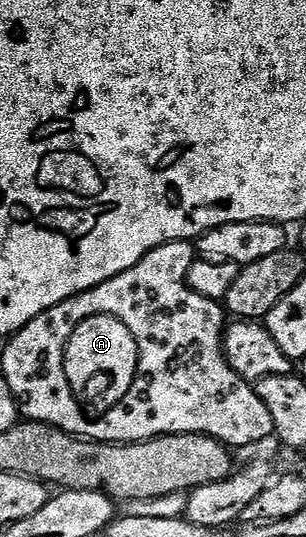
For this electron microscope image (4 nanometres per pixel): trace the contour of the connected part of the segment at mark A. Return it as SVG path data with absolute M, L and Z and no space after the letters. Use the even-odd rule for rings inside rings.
M107 314L88 317L74 327L65 350L65 376L76 399L87 407L107 410L127 395L139 366L139 346L128 326Z

